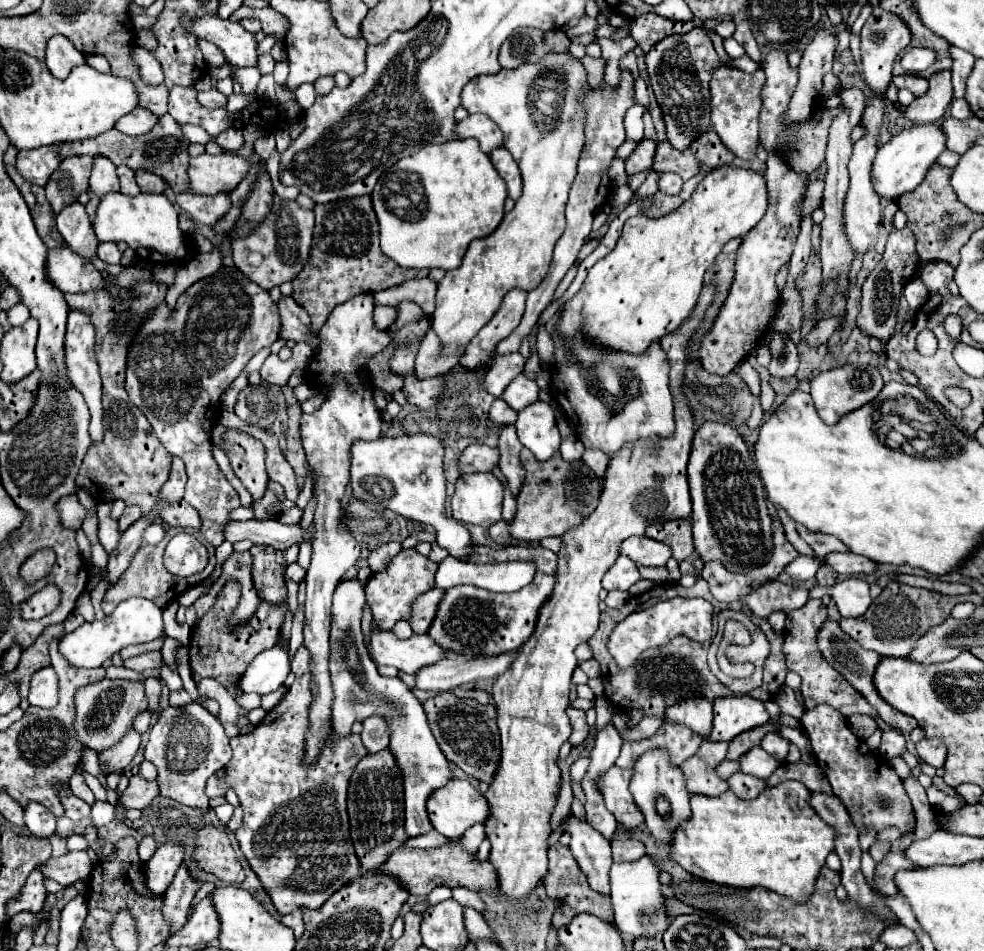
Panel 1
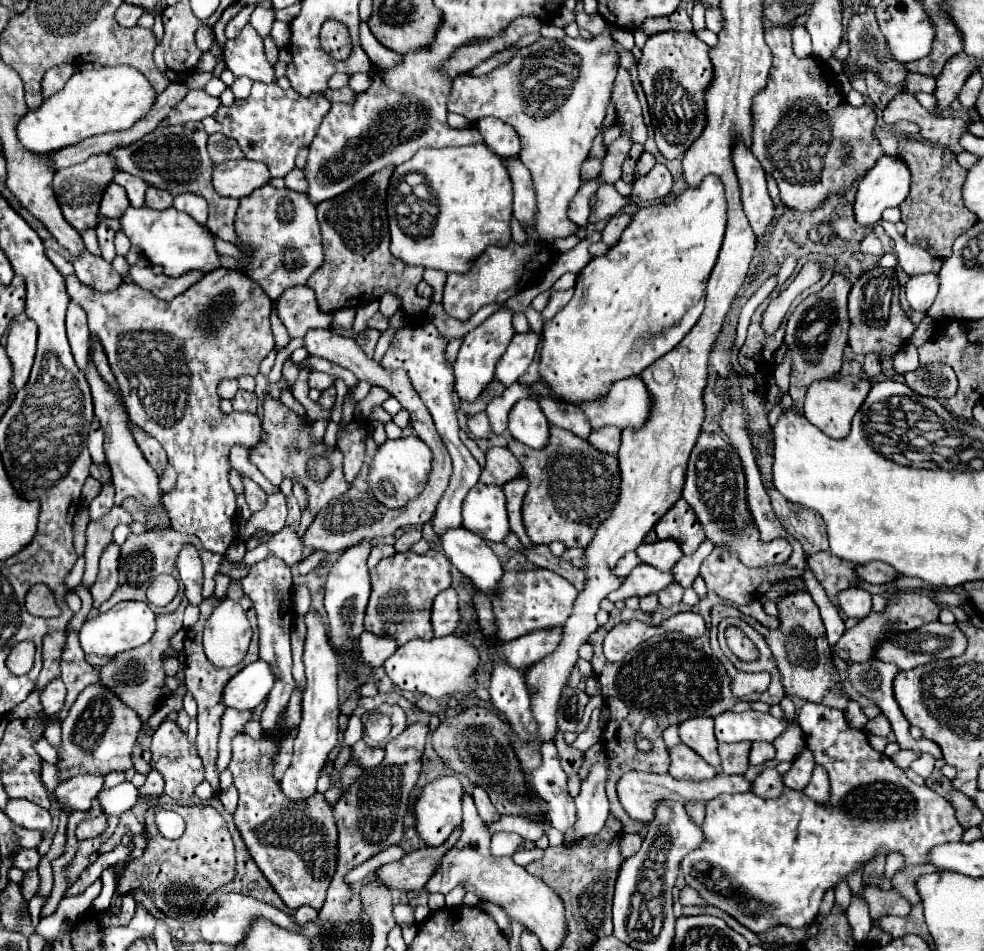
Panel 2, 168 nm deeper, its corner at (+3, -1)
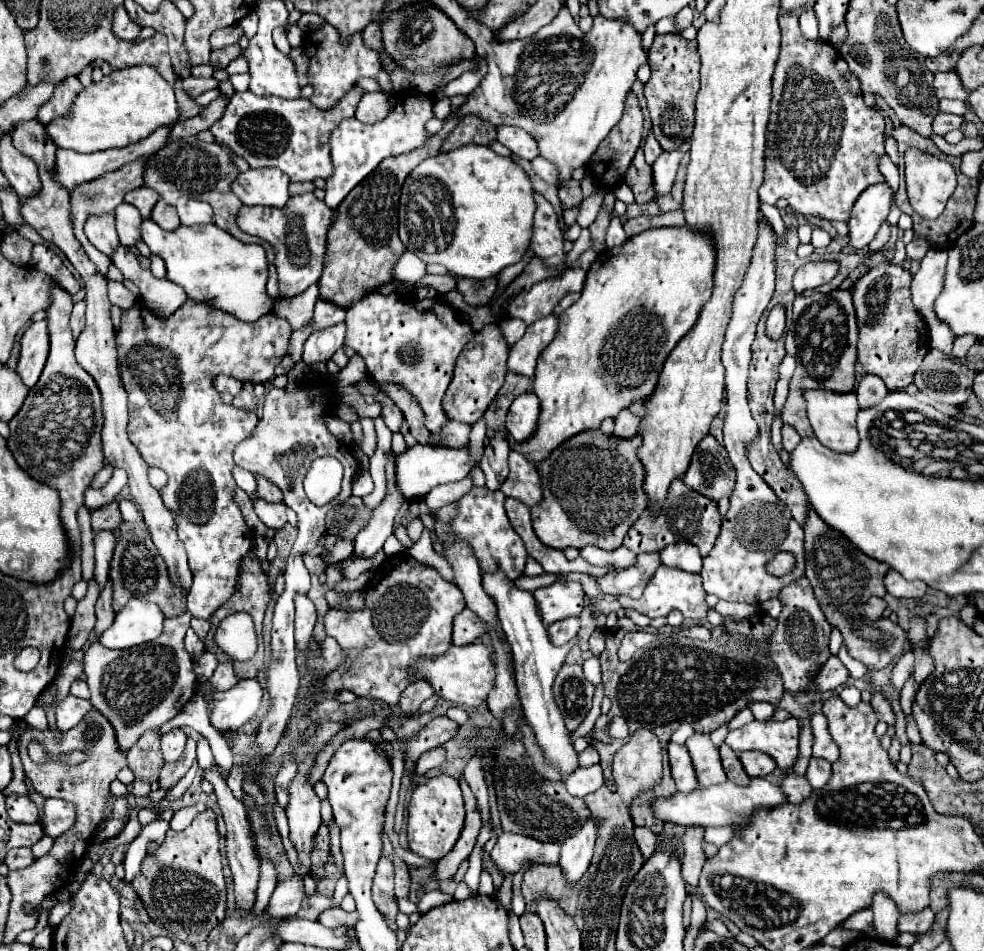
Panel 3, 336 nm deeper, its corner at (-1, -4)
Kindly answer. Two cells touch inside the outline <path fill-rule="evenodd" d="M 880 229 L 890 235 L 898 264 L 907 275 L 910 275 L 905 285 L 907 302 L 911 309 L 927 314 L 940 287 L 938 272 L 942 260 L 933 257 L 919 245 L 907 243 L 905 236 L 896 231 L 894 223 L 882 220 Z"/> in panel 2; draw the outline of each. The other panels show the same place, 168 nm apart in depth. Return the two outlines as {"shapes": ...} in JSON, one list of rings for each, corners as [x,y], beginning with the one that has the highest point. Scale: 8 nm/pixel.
{"shapes":[[[[882,220],[881,228],[893,240],[893,247],[895,248],[895,256],[901,269],[907,275],[913,276],[925,273],[935,273],[941,269],[942,260],[938,257],[933,257],[929,252],[925,251],[919,245],[911,245],[905,240],[905,236],[898,233],[895,229],[895,224],[889,221]]],[[[925,273],[909,277],[906,288],[906,299],[911,309],[927,314],[935,302],[940,287],[938,274]]]]}

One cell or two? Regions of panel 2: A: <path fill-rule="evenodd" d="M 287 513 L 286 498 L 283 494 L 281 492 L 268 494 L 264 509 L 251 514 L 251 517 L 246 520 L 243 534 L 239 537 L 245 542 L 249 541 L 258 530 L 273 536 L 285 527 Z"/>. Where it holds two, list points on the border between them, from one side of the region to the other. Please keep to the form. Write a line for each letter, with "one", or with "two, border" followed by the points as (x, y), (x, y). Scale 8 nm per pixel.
A: one

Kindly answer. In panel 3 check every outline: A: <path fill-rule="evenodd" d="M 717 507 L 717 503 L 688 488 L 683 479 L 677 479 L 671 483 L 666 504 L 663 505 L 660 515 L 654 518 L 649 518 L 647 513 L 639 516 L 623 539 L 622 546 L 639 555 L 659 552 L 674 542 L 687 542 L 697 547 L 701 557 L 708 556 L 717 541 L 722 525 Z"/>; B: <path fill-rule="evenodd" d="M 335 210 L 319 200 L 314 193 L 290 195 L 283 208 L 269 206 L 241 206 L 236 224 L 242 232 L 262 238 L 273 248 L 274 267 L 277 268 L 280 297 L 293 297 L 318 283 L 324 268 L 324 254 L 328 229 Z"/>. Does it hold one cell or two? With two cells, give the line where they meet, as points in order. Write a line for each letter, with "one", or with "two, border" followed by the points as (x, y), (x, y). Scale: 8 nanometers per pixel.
A: one
B: one

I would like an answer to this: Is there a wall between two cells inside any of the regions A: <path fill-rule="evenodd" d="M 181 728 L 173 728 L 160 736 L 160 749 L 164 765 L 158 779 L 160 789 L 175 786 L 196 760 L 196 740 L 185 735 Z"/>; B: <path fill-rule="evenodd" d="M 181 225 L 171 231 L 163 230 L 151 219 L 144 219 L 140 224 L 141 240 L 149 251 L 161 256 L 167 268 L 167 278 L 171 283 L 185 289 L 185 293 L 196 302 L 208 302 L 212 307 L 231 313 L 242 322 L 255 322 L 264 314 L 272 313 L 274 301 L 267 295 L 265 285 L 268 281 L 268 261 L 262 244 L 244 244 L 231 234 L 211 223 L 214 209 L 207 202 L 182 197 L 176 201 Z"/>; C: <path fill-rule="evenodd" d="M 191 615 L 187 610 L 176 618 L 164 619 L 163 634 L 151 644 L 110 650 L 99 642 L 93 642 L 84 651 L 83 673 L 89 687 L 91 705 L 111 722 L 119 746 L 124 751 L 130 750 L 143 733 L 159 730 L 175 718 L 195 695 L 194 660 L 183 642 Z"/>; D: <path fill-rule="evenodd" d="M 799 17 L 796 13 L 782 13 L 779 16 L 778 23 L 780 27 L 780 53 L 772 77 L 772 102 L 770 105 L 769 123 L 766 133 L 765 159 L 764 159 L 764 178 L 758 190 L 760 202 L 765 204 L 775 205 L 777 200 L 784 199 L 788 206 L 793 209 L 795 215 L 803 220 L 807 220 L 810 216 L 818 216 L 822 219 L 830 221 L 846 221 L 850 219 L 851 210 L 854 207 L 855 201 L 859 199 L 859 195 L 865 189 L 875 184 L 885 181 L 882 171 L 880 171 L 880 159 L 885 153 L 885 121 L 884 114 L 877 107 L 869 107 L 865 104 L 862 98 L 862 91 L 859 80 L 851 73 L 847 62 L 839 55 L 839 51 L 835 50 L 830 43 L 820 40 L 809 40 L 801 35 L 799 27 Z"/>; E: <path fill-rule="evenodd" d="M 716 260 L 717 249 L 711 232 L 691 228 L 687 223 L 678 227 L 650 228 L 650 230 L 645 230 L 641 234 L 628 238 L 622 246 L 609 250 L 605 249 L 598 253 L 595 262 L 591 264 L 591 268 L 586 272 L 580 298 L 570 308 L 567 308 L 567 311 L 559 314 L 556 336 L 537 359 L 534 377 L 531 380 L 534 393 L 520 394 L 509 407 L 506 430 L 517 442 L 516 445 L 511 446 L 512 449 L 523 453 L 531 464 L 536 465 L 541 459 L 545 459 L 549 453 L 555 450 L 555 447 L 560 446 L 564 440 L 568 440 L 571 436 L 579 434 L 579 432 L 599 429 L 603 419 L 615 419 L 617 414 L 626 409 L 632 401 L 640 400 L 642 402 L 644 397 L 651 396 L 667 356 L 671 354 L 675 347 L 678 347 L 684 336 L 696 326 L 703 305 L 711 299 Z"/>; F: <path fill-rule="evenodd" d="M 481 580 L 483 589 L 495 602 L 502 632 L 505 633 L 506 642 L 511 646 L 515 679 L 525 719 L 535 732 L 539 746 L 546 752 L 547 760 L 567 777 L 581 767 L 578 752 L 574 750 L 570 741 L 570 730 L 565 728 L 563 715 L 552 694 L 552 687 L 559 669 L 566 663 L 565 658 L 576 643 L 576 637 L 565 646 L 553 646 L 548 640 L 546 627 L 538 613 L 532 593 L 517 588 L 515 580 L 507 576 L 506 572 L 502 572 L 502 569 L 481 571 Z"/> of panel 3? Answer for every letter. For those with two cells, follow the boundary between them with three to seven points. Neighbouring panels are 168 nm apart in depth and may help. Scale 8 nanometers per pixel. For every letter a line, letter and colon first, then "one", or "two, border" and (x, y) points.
A: two, border (188, 736), (181, 755), (173, 762), (164, 763)
B: two, border (210, 223), (195, 223), (181, 225)
C: one
D: one
E: two, border (533, 393), (540, 402), (537, 429), (524, 442), (517, 443)
F: one

